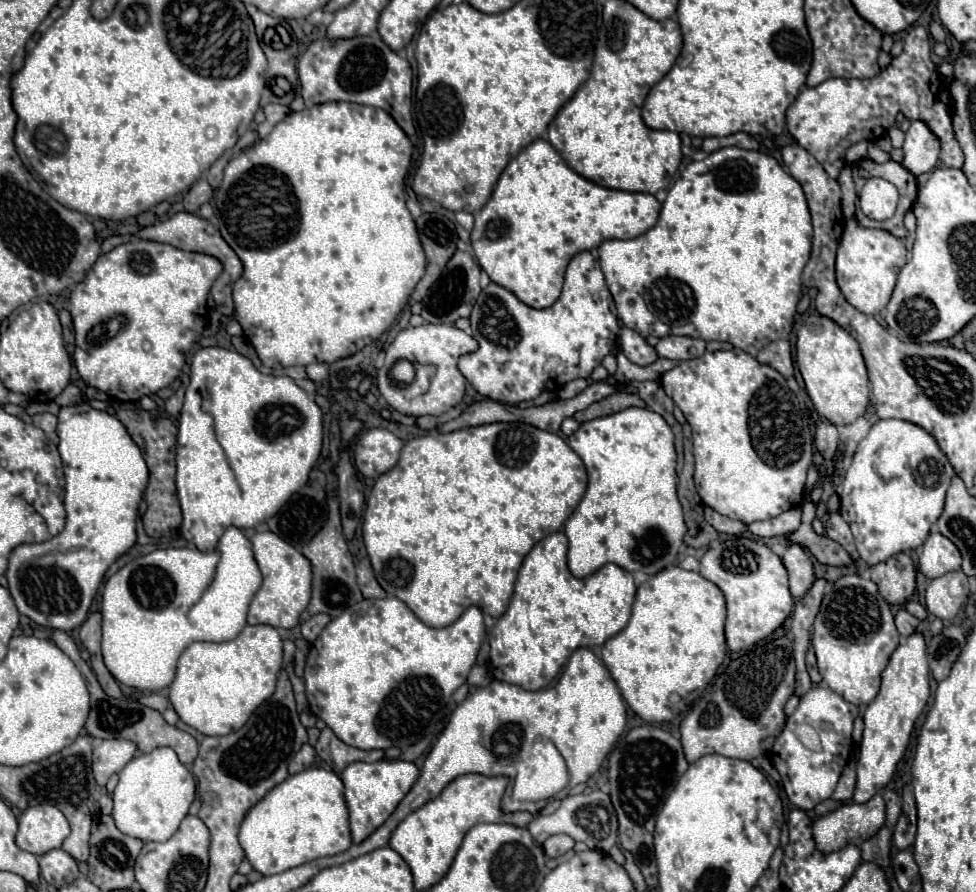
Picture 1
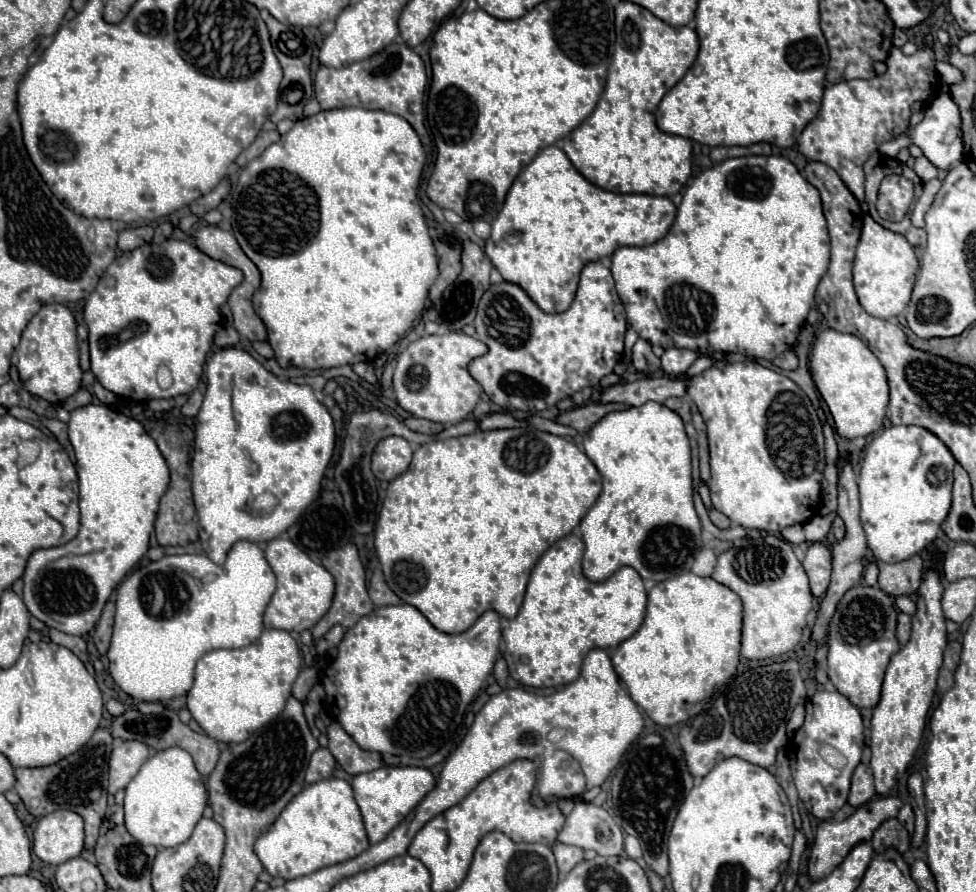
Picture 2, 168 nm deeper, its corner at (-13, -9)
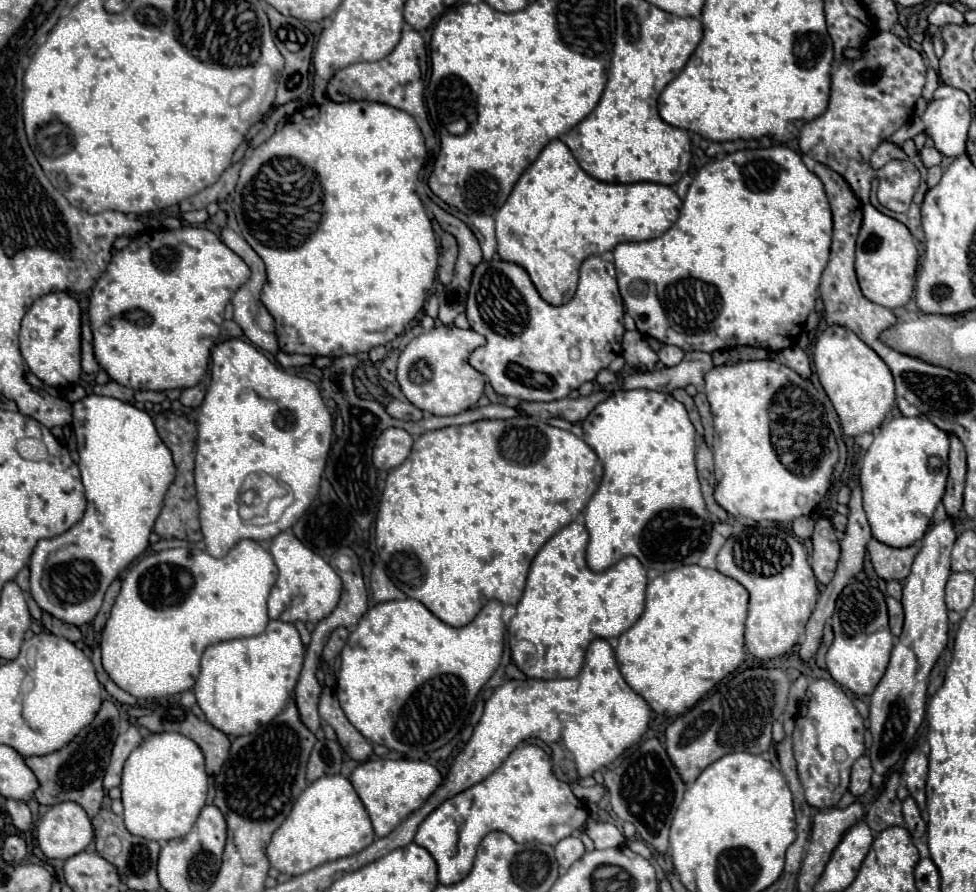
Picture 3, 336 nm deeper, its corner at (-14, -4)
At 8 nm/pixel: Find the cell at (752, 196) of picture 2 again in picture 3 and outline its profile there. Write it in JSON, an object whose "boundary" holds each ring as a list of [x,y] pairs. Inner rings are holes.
{"boundary":[[[771,146],[771,148],[757,148],[757,150],[741,150],[741,152],[733,152],[723,156],[721,160],[713,160],[709,164],[703,166],[703,170],[695,176],[695,180],[689,186],[689,192],[683,200],[681,212],[677,222],[661,236],[655,240],[647,240],[647,242],[623,242],[619,246],[615,246],[615,269],[616,279],[621,296],[623,296],[623,278],[649,278],[655,282],[655,290],[659,296],[659,302],[667,314],[667,320],[671,322],[671,328],[679,334],[689,334],[689,336],[701,336],[703,344],[699,346],[699,350],[703,352],[715,352],[715,350],[729,350],[735,346],[759,346],[771,352],[779,352],[789,348],[791,344],[797,342],[797,336],[803,330],[803,324],[807,320],[807,316],[813,312],[815,308],[815,300],[817,300],[817,288],[819,288],[819,280],[821,274],[829,262],[829,248],[831,248],[831,230],[833,230],[833,220],[831,220],[831,208],[829,208],[829,200],[825,196],[823,184],[821,180],[807,170],[807,166],[803,164],[801,156],[787,148],[787,146]],[[703,282],[709,286],[715,286],[715,292],[711,292],[711,296],[707,296],[707,304],[705,308],[699,306],[699,302],[695,300],[695,284]]]}

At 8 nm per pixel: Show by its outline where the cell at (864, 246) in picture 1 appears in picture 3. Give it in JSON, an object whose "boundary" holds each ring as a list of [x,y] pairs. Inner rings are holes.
{"boundary":[[[865,204],[863,224],[857,238],[857,258],[855,258],[855,270],[857,270],[861,292],[871,302],[891,310],[905,306],[913,296],[917,260],[919,260],[919,252],[915,248],[915,240],[909,228],[899,220],[879,212],[871,204]]]}

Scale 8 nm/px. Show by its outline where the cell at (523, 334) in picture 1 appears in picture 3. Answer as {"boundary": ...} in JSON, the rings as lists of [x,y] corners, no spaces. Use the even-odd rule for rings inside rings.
{"boundary":[[[589,256],[579,270],[577,292],[571,302],[563,306],[547,304],[535,290],[527,270],[515,262],[483,260],[475,270],[467,294],[465,316],[469,326],[487,338],[487,344],[475,348],[469,356],[469,364],[485,374],[503,396],[513,396],[525,402],[551,402],[567,398],[571,390],[577,390],[585,382],[593,382],[597,372],[607,368],[615,356],[621,354],[623,338],[623,300],[615,280],[615,266],[599,256]]]}

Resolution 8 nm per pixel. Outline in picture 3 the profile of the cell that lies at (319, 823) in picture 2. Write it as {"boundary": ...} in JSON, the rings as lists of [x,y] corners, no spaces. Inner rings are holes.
{"boundary":[[[341,774],[323,776],[309,784],[297,798],[291,814],[273,834],[267,846],[267,858],[283,874],[299,876],[325,862],[357,854],[375,840],[369,814],[355,794],[351,782]]]}

